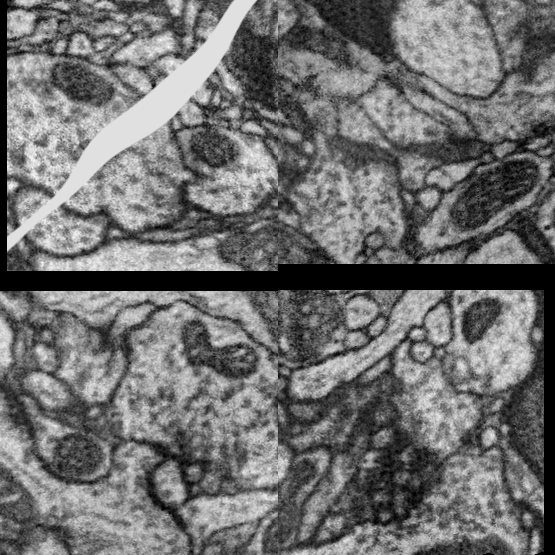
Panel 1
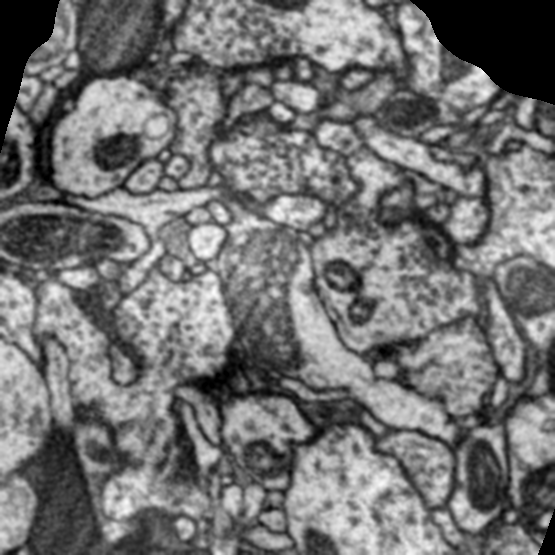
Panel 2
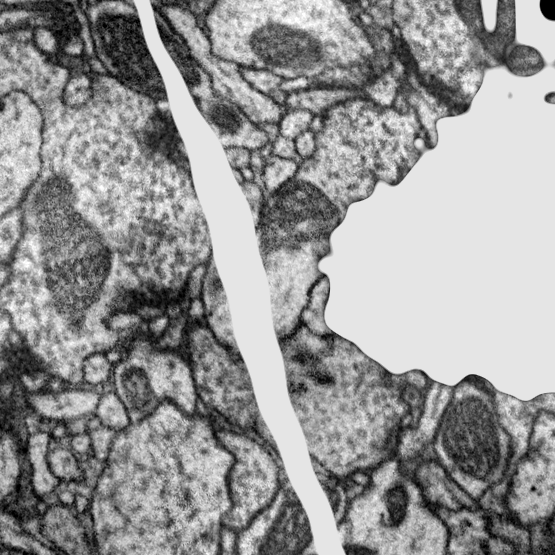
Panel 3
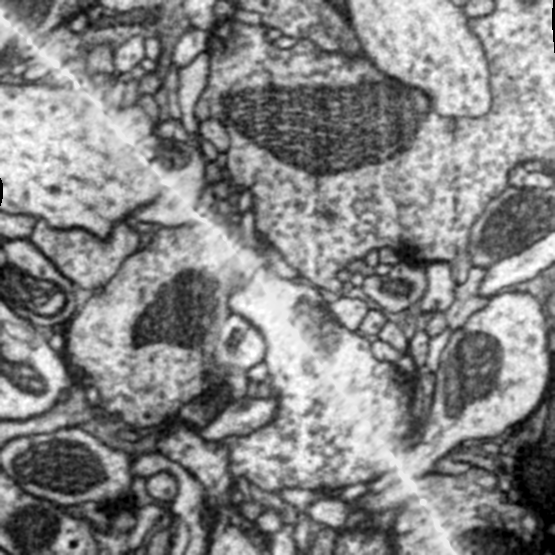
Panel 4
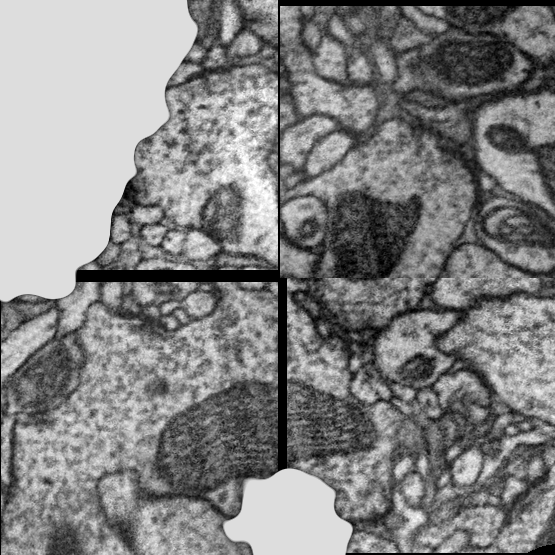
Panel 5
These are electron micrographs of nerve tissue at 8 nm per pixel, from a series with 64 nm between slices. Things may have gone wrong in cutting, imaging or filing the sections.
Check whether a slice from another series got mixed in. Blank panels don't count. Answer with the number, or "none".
none

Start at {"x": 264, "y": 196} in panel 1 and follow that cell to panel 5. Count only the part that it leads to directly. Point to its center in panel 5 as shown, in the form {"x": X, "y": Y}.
{"x": 403, "y": 352}

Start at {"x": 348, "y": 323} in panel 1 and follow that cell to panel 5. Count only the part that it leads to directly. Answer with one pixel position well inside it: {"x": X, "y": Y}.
{"x": 197, "y": 245}

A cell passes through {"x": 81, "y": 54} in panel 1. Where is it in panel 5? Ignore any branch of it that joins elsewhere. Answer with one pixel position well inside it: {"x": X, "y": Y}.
{"x": 463, "y": 469}

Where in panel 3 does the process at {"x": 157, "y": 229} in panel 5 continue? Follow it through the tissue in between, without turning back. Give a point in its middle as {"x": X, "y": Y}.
{"x": 296, "y": 121}

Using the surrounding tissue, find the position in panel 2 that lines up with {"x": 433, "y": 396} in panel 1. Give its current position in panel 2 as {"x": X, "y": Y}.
{"x": 194, "y": 123}

